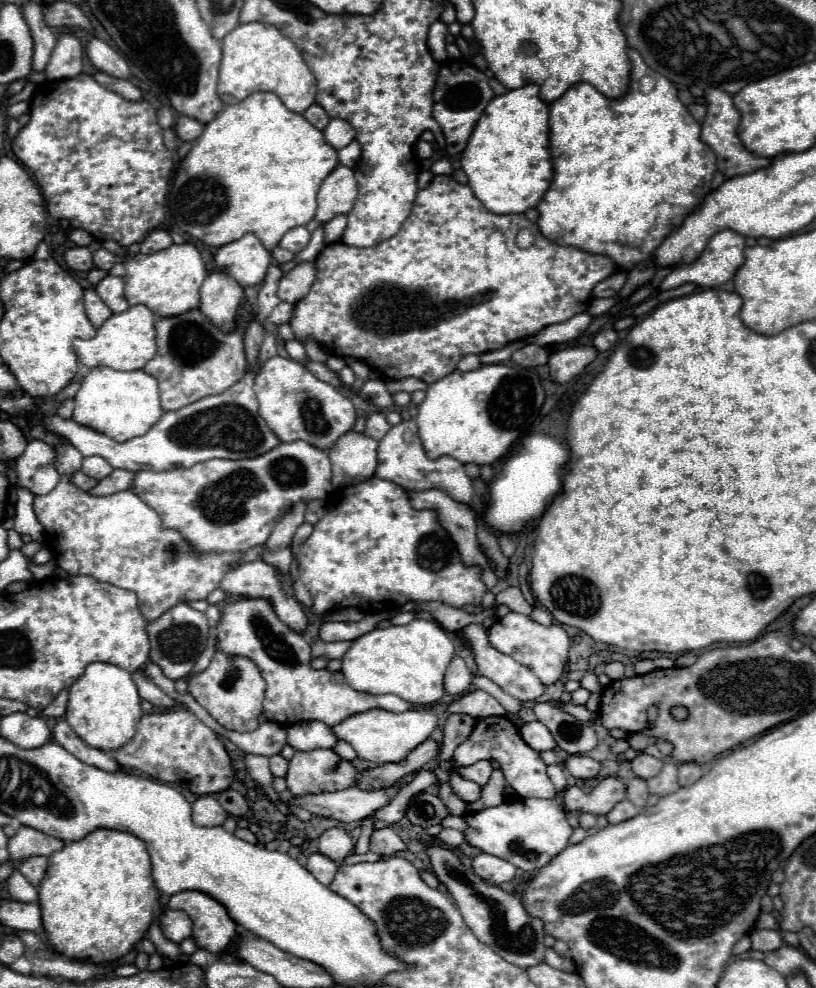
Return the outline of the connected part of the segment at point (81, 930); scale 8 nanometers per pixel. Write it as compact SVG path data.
M94 830L78 842L66 844L48 858L48 872L38 886L38 904L42 910L42 926L50 946L68 958L88 960L94 964L116 962L126 956L146 934L154 920L154 904L158 890L150 874L150 856L140 838L118 830Z

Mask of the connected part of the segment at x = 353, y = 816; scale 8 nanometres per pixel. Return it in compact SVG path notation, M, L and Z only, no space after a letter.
M352 786L338 792L290 796L290 804L302 806L316 816L334 818L338 822L356 822L380 810L384 804L388 804L396 796L396 792L398 792L396 788L366 792Z

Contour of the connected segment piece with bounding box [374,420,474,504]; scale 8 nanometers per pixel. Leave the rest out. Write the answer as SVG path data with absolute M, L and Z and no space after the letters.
M406 420L406 422L400 422L400 424L390 428L390 432L380 440L378 468L376 468L374 476L390 480L390 482L394 482L394 484L398 484L398 486L402 486L410 492L438 488L438 490L444 490L450 498L470 504L474 492L472 492L472 480L466 476L464 466L450 456L430 460L424 454L424 448L422 448L422 442L420 442L420 436L418 436L416 430L418 428L416 428L414 420Z

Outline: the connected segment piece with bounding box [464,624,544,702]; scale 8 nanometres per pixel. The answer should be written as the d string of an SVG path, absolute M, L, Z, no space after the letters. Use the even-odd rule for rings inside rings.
M470 624L464 628L464 636L470 638L478 674L494 680L510 696L532 702L544 692L544 684L532 674L530 668L518 664L512 656L494 650L488 644L488 630L482 624Z

